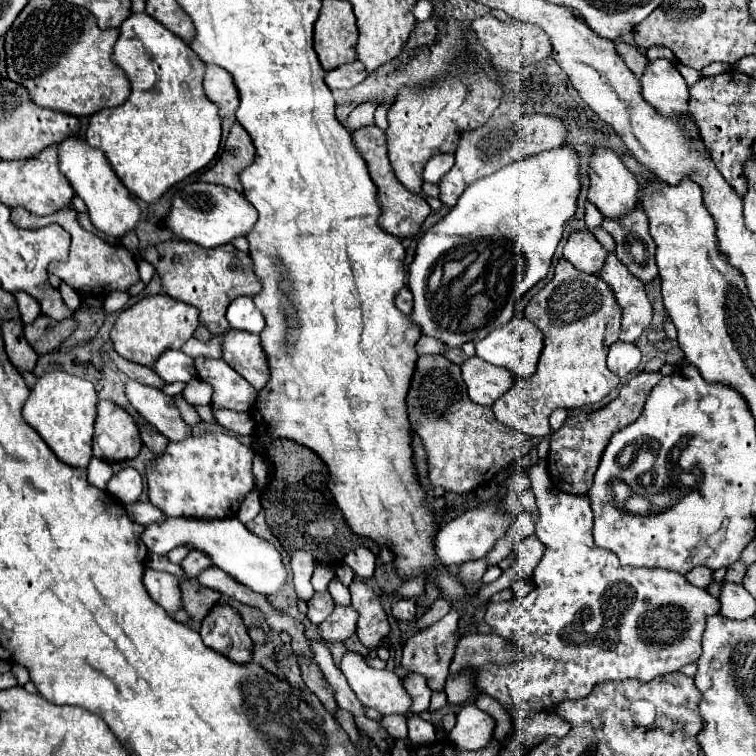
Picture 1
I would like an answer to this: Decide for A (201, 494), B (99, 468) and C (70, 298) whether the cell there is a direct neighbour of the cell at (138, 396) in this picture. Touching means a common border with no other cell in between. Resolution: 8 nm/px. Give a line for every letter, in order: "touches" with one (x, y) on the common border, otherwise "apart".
A: touches (181, 439)
B: apart
C: apart

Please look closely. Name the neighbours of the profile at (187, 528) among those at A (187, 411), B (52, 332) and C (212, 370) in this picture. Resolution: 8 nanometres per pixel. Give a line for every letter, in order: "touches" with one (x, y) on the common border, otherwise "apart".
A: apart
B: apart
C: apart

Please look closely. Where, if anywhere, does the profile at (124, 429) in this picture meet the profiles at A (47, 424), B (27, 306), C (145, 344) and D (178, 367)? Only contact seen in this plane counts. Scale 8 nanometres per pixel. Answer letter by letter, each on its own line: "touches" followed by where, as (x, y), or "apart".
A: touches (94, 428)
B: apart
C: apart
D: apart

